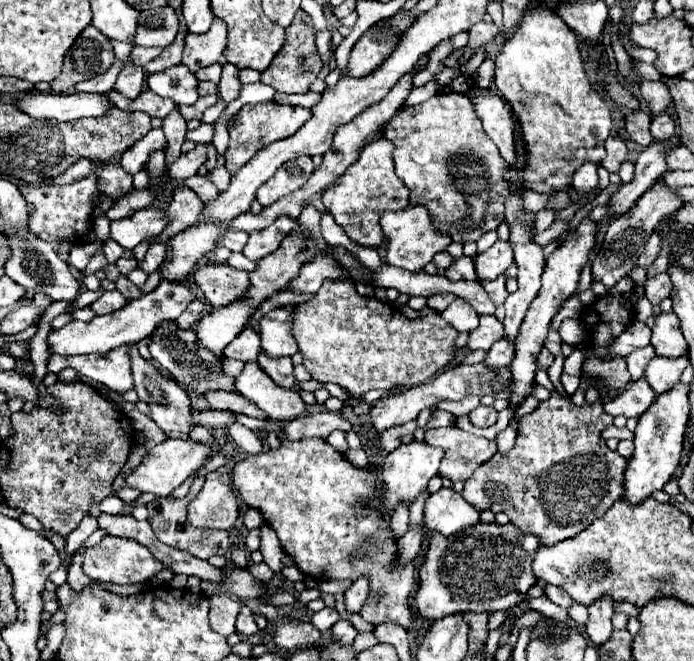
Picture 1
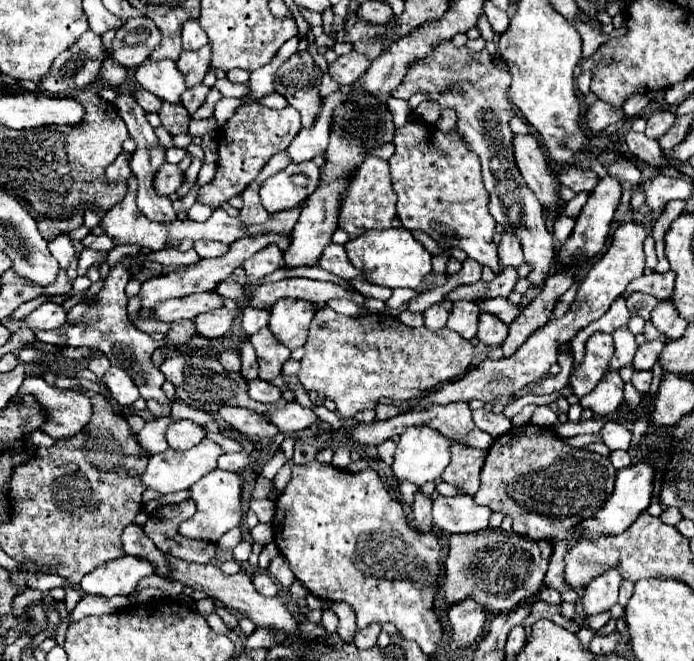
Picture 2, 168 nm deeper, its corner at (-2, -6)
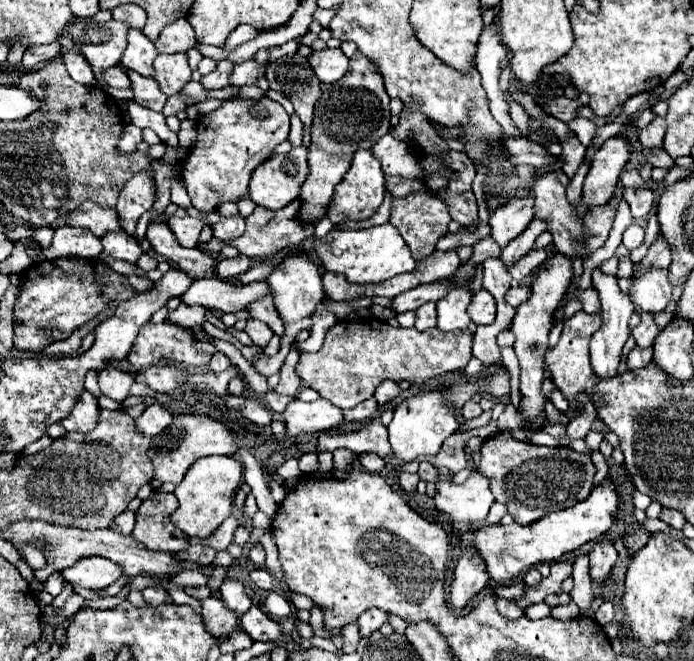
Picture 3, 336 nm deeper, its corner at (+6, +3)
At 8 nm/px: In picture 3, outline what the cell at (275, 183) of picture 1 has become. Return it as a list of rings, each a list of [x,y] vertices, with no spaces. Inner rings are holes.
[[[294,147],[288,155],[274,155],[268,161],[264,161],[250,179],[250,199],[268,209],[282,209],[290,201],[298,197],[298,189],[302,187],[302,181],[306,181],[308,173],[308,161],[306,161],[306,147]]]

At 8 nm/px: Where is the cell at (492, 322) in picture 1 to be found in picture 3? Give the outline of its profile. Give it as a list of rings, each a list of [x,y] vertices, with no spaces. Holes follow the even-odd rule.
[[[486,289],[472,295],[468,315],[476,325],[490,325],[494,321],[494,317],[496,317],[496,301],[494,301],[494,297],[490,297],[490,293]]]

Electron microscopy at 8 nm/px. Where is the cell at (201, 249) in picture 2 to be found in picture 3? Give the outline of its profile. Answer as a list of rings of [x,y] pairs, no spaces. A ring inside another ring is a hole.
[[[170,217],[168,225],[170,225],[170,229],[174,229],[174,237],[178,237],[178,243],[182,247],[196,247],[202,225],[206,225],[206,223],[202,219],[194,219],[194,217],[184,217],[184,219]]]

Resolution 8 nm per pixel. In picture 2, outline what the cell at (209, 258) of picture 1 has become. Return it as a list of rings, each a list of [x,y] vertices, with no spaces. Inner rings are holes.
[[[164,248],[158,252],[150,252],[146,256],[128,256],[124,258],[120,264],[116,264],[108,276],[104,278],[104,288],[96,294],[94,300],[90,302],[80,302],[76,304],[66,318],[66,324],[56,328],[56,330],[38,330],[34,332],[38,340],[48,342],[48,344],[56,344],[56,346],[90,346],[90,348],[100,348],[102,352],[106,352],[106,356],[110,358],[112,366],[118,366],[122,370],[128,372],[128,376],[134,380],[134,384],[138,386],[140,394],[144,400],[156,400],[162,406],[172,408],[172,400],[164,394],[162,384],[164,384],[164,376],[160,372],[160,368],[156,368],[150,360],[152,352],[162,346],[164,342],[154,340],[152,336],[136,330],[130,320],[128,320],[128,312],[126,312],[126,304],[128,304],[128,296],[124,292],[126,282],[130,280],[130,272],[128,268],[134,264],[142,264],[142,260],[154,260],[160,262],[162,266],[170,268],[170,266],[188,266],[188,264],[196,264],[200,260],[200,256],[196,254],[196,250],[188,250],[188,252],[180,252],[176,248]]]

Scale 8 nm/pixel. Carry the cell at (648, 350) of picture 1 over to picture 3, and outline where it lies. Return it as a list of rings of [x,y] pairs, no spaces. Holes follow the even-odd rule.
[[[640,313],[642,321],[632,329],[632,335],[638,343],[638,347],[650,347],[658,335],[658,325],[654,323],[654,315],[652,313]]]

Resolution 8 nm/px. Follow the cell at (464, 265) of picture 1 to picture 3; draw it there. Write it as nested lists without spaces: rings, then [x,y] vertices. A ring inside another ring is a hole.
[[[484,237],[474,245],[474,255],[468,263],[482,263],[488,257],[500,257],[500,253],[502,253],[502,249],[498,247],[498,243],[492,237]]]

